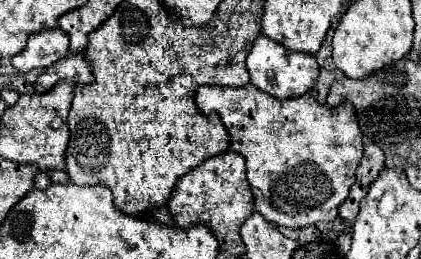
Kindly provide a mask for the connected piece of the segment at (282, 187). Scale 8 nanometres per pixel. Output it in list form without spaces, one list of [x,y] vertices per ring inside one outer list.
[[[253,83],[243,87],[221,87],[201,85],[195,91],[195,103],[201,113],[217,111],[223,125],[229,131],[231,147],[245,157],[247,181],[255,197],[255,211],[267,221],[283,227],[307,227],[319,221],[333,221],[339,217],[339,205],[347,199],[351,185],[357,181],[355,171],[363,157],[363,135],[351,103],[339,107],[321,105],[311,95],[295,99],[277,99],[265,95]]]

